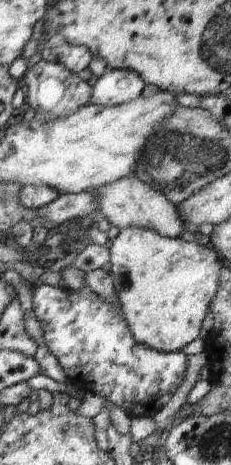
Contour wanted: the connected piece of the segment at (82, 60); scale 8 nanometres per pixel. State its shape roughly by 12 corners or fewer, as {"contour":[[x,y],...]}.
{"contour":[[56,32],[41,42],[42,59],[71,73],[89,67],[93,54]]}

